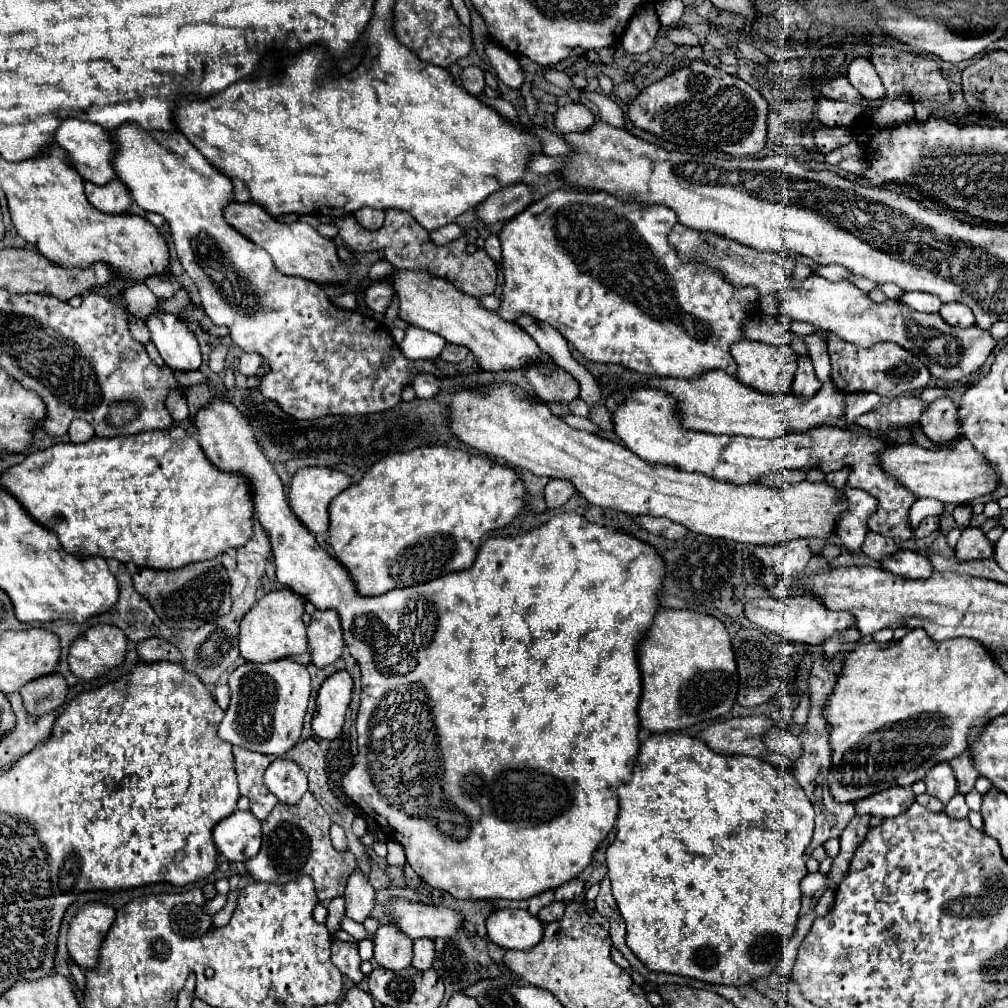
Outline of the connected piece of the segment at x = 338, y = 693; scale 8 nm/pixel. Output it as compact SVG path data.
M337 671L323 681L317 695L317 715L311 721L313 733L319 739L335 739L341 733L351 691L353 679L347 671Z

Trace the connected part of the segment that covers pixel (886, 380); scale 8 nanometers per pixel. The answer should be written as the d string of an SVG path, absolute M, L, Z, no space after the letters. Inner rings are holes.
M833 333L827 335L829 355L831 355L831 379L835 387L843 393L859 393L859 391L873 391L881 397L899 397L903 393L911 393L917 389L923 389L927 381L931 379L931 373L927 367L907 349L895 345L895 343L877 343L869 349L851 345Z

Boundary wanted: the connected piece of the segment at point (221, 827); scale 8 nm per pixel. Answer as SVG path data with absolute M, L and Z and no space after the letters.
M235 811L215 825L213 841L227 861L247 861L261 849L261 821L251 811Z

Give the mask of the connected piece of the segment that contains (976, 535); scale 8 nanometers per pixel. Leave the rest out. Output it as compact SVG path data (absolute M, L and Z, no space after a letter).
M969 527L963 531L961 539L955 545L957 561L975 561L975 559L991 559L993 545L985 539L985 533L977 527Z

